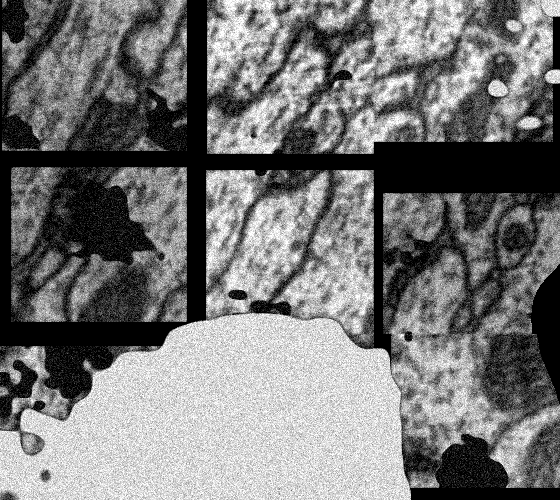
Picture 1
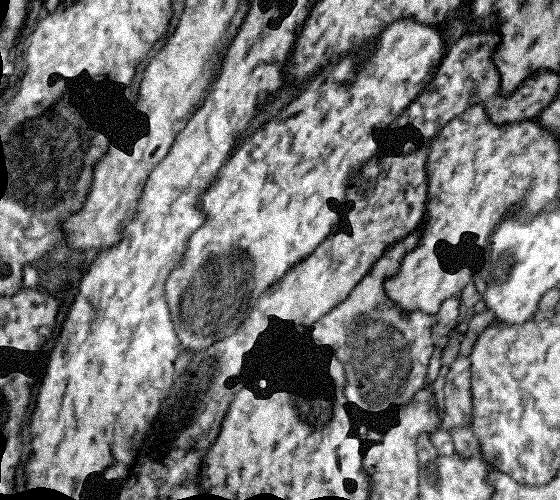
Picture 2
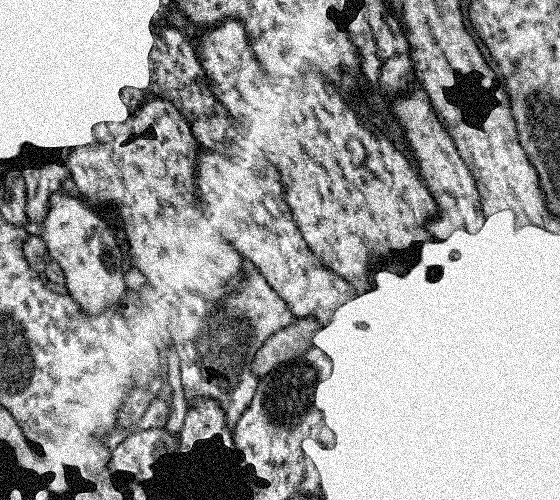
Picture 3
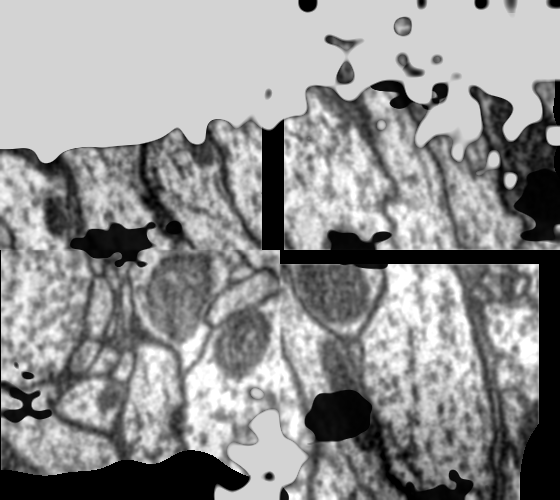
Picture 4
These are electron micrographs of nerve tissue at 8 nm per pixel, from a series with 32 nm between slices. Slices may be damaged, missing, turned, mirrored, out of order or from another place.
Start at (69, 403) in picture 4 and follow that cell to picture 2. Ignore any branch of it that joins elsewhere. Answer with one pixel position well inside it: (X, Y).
(455, 483)

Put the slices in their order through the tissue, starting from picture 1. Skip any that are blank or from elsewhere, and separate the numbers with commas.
1, 3, 4, 2

